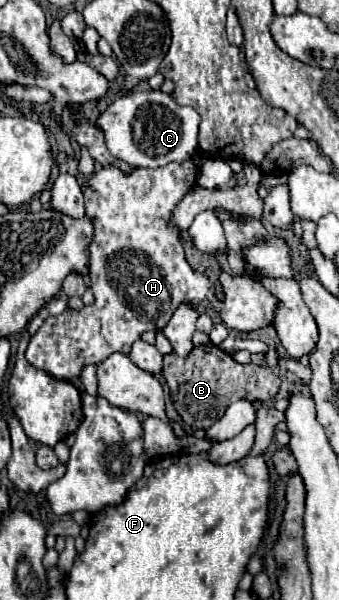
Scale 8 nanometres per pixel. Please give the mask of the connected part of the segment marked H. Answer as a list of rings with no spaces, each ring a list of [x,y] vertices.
[[[193,160],[171,162],[161,168],[133,168],[133,172],[121,172],[113,166],[103,166],[93,172],[87,180],[85,188],[85,218],[93,222],[93,238],[89,244],[89,276],[93,278],[93,294],[95,302],[81,310],[67,308],[59,316],[49,316],[37,334],[31,338],[27,348],[27,360],[45,370],[47,374],[63,380],[75,380],[83,366],[101,364],[113,352],[129,352],[133,342],[141,338],[147,330],[163,330],[171,320],[173,312],[179,304],[189,304],[193,308],[213,308],[219,318],[233,330],[253,332],[259,330],[273,320],[273,310],[277,306],[277,298],[267,292],[259,282],[245,276],[229,276],[223,272],[223,300],[217,298],[215,284],[189,266],[185,260],[183,244],[179,240],[179,232],[173,226],[173,210],[181,202],[181,198],[195,186],[197,164]]]

